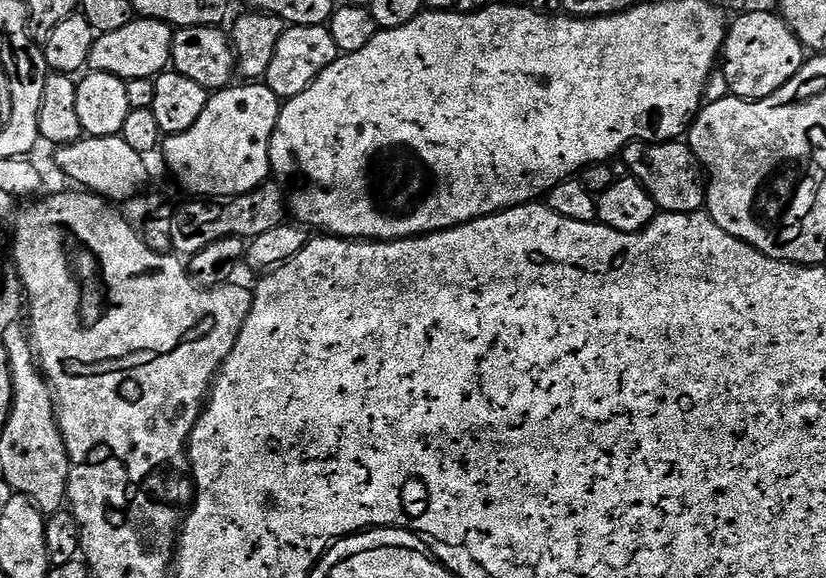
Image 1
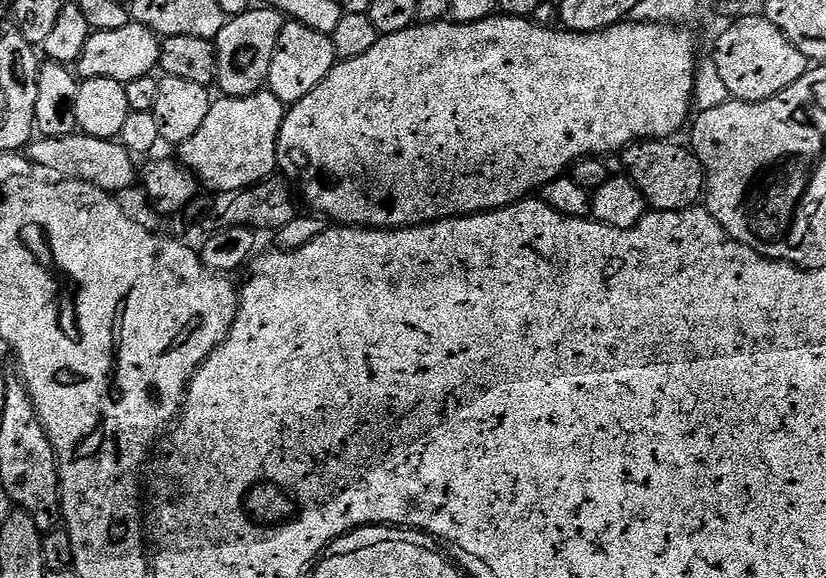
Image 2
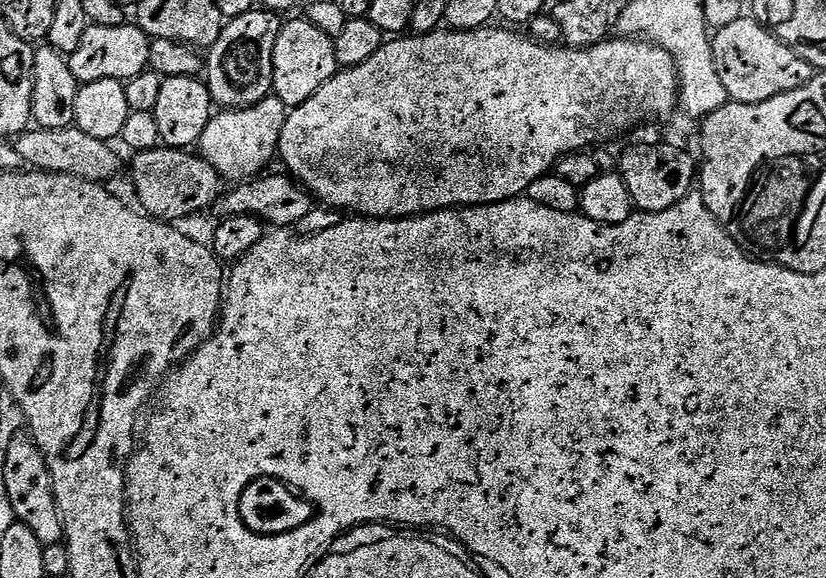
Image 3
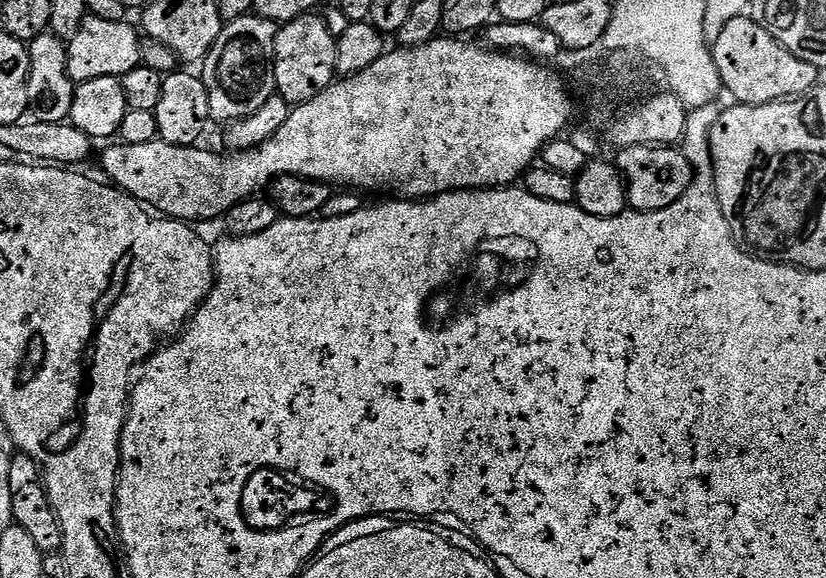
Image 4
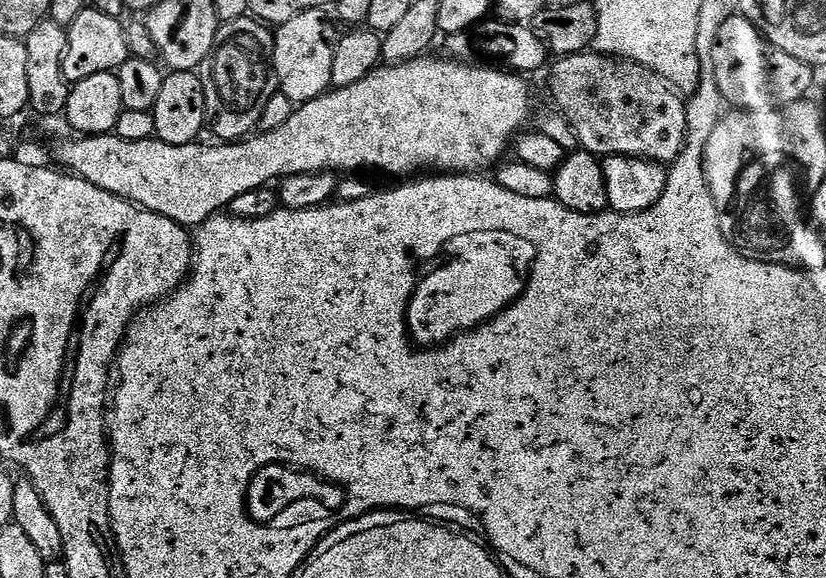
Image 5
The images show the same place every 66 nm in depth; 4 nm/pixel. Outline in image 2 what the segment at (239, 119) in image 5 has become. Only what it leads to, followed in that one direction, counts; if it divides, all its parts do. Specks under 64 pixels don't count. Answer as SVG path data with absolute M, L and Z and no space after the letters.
M252 6L240 16L233 16L216 35L216 79L215 87L221 88L224 96L252 96L267 85L270 74L270 58L274 58L274 46L278 46L278 34L282 34L286 17L277 8Z

